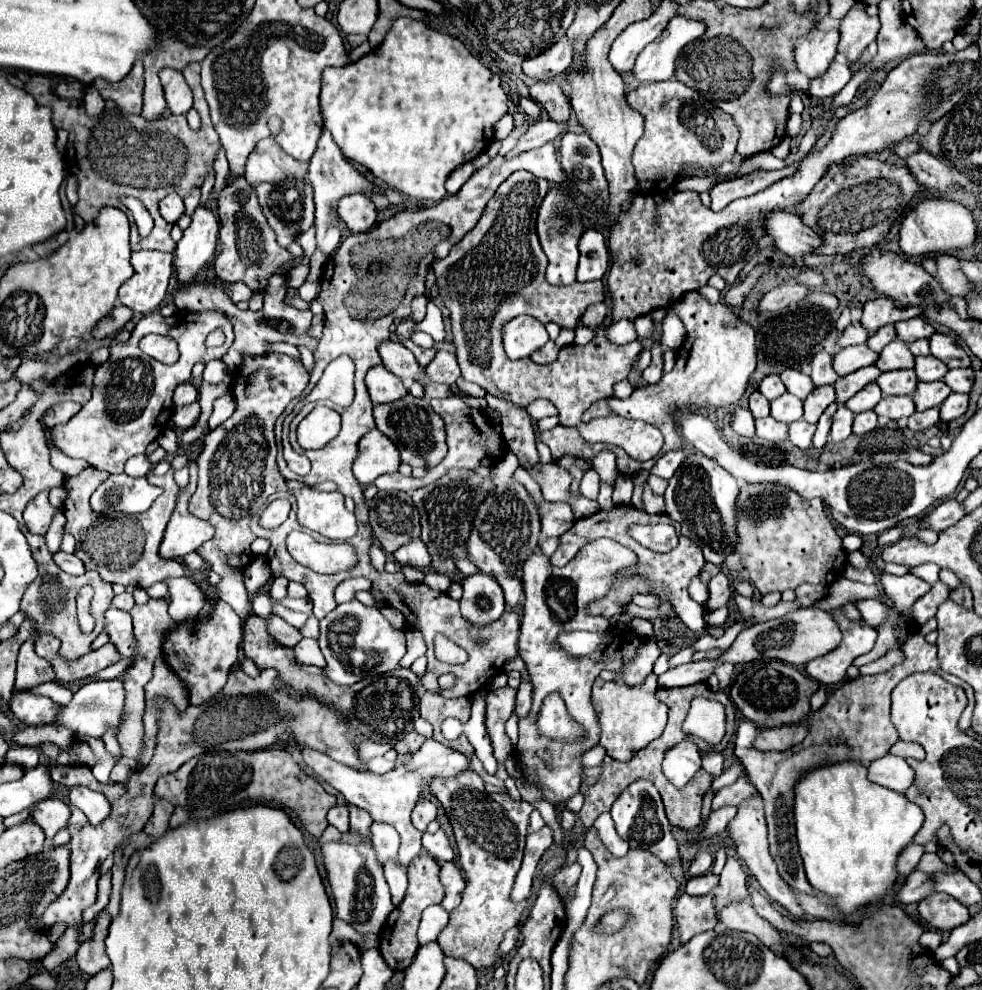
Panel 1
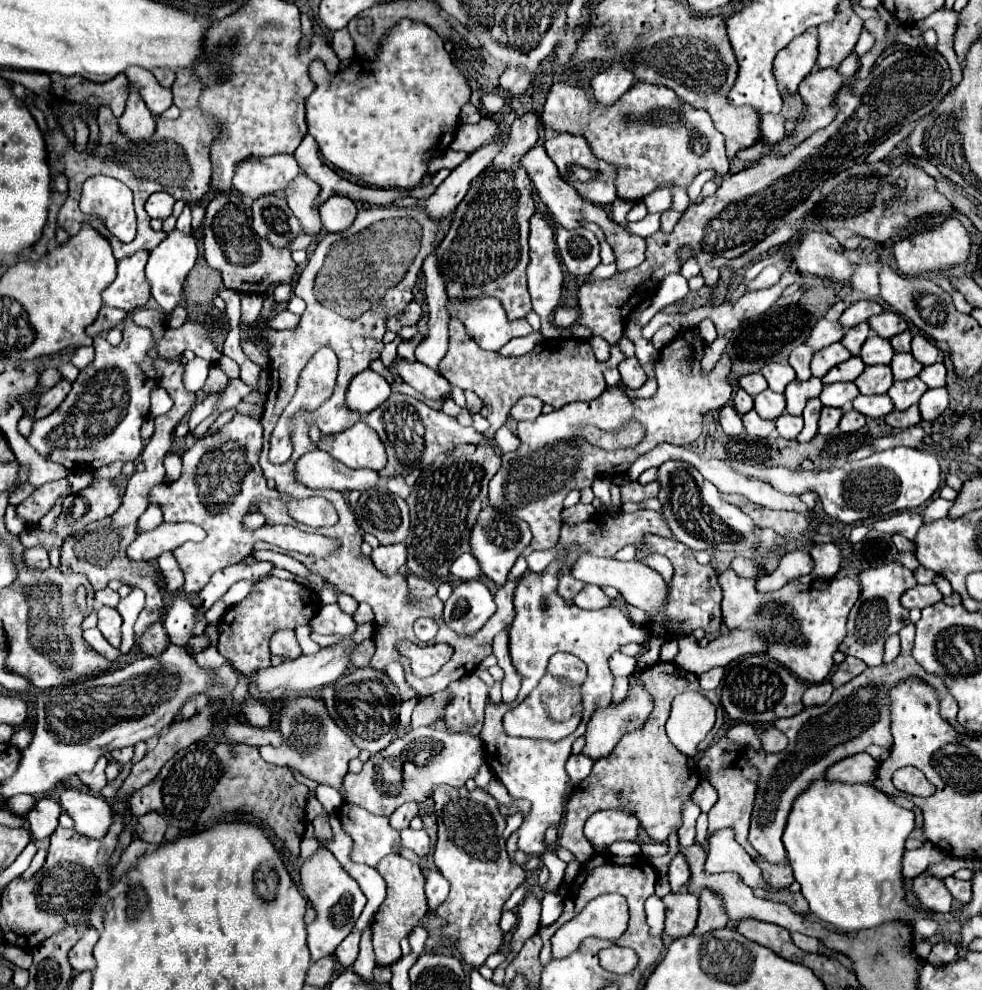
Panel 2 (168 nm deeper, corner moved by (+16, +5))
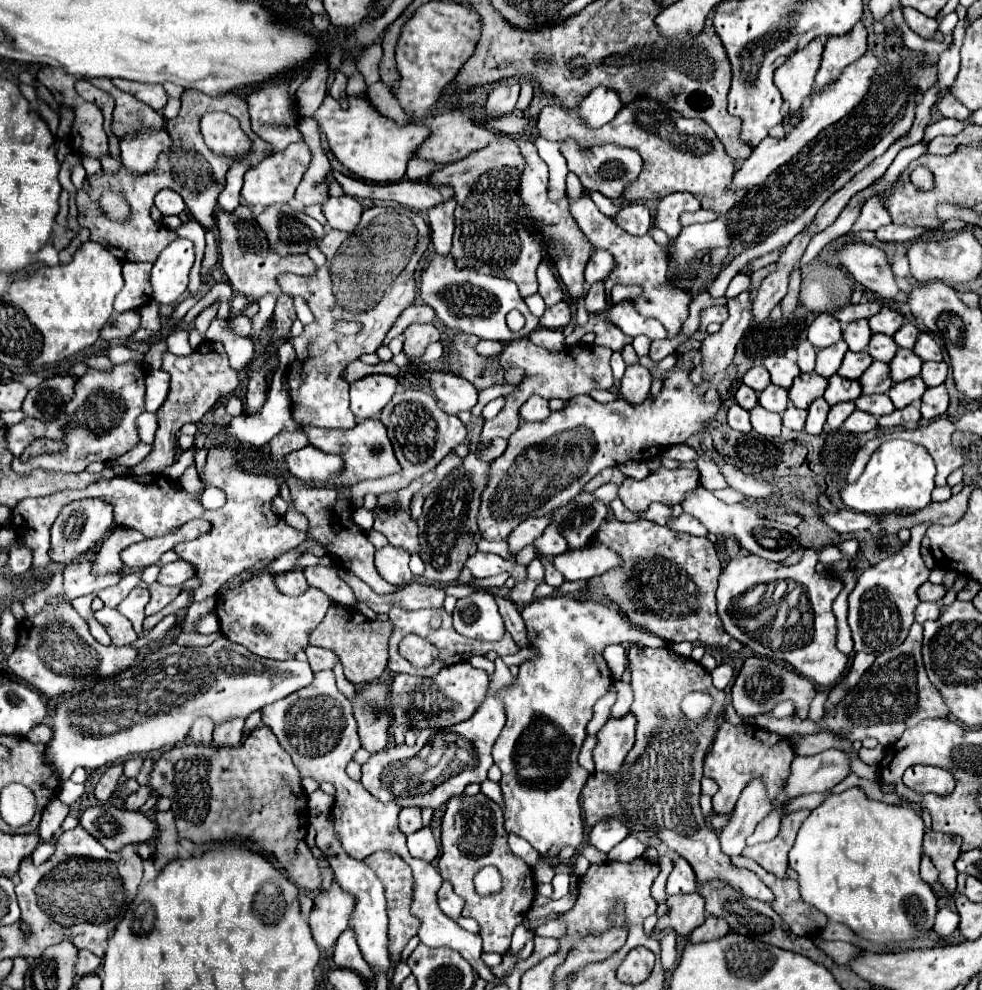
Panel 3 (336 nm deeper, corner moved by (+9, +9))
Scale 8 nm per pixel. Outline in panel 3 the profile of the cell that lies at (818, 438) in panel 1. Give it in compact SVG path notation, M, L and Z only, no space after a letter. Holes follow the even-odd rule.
M819 397L811 403L811 407L807 411L809 411L809 417L807 417L807 423L805 423L805 431L811 433L811 435L819 435L823 431L825 419L827 419L829 405L823 397Z

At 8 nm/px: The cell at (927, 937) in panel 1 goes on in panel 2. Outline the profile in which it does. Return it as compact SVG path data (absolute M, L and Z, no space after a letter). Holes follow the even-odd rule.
M918 919L916 923L914 923L914 931L918 933L918 935L922 935L924 939L928 939L928 937L932 937L934 933L936 933L936 929L938 929L938 923L934 921L934 919Z

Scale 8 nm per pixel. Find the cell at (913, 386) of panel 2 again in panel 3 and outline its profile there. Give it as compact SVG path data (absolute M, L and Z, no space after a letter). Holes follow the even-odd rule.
M913 377L913 379L901 381L901 383L893 383L893 387L891 387L891 391L887 391L887 395L891 397L891 401L897 409L903 409L911 403L917 403L923 397L925 389L927 389L927 385L923 383L923 379Z

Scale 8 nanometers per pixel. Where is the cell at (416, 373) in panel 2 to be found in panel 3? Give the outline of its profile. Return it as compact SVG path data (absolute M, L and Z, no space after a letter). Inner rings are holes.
M433 371L433 373L427 373L425 381L429 385L433 385L431 389L435 391L435 397L437 397L437 401L445 413L457 415L459 411L473 409L477 403L475 385L469 383L467 379L459 377L459 375Z

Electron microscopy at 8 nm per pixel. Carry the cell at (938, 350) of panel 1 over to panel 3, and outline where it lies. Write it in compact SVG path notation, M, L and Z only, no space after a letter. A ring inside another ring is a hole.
M921 333L921 335L919 335L913 351L915 351L915 355L919 355L923 361L943 361L941 347L937 345L937 341L935 341L929 333Z

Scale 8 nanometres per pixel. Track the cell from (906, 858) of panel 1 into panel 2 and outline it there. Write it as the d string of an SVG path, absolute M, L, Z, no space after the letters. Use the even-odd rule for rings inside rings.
M924 843L920 849L912 849L904 853L902 859L902 875L906 879L918 877L930 863L938 863L944 859L944 853L940 849L934 849L932 843Z

